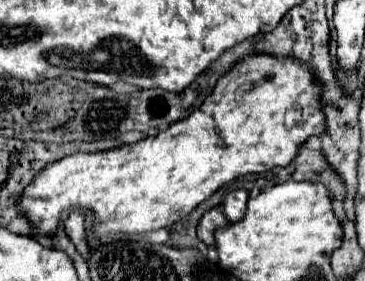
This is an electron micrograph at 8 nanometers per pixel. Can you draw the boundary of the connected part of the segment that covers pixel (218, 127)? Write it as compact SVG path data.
M265 53L245 55L217 81L213 93L187 119L171 123L165 131L135 145L123 145L99 153L75 153L47 165L23 191L17 207L27 215L31 225L47 237L55 233L61 211L75 207L95 211L95 237L107 233L133 235L171 227L225 183L249 173L287 167L309 137L327 131L321 97L323 87L319 79L313 75L313 69L305 67L299 59L277 59L275 55Z

